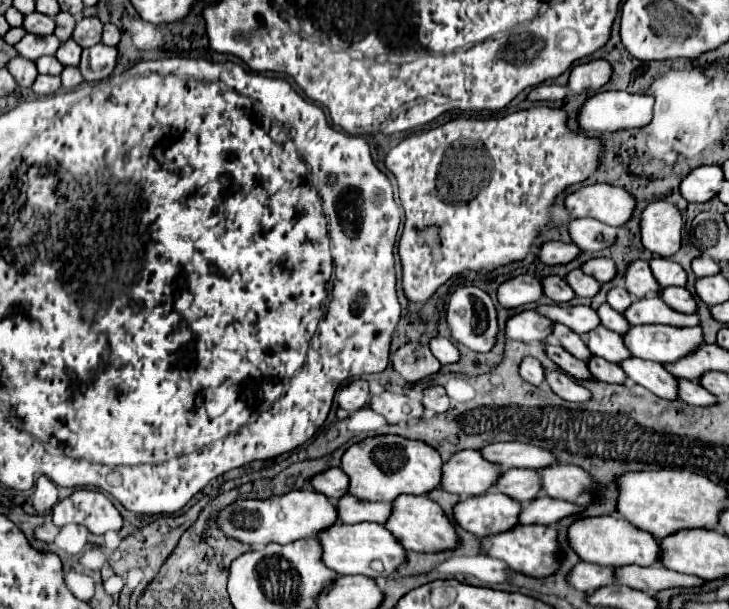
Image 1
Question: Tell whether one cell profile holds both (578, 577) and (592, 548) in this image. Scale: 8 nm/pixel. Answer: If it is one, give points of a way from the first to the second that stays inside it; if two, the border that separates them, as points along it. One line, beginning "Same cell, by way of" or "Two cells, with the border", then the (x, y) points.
Two cells, with the border (581, 560), (584, 560), (585, 562), (592, 562), (593, 564), (600, 564), (604, 567), (612, 567)

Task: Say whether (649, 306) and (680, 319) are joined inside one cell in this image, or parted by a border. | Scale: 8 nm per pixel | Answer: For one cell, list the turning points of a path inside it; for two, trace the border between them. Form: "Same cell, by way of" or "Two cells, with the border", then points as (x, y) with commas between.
Same cell, by way of (664, 315)

